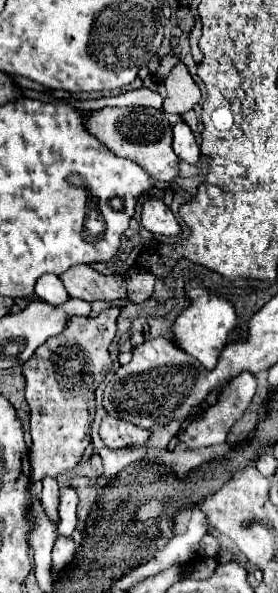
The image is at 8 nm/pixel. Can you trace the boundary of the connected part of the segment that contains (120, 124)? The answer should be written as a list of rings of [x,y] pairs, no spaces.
[[[104,107],[90,113],[86,127],[112,153],[142,165],[156,181],[172,183],[180,173],[180,159],[172,151],[172,125],[164,119],[160,109],[150,107]]]

